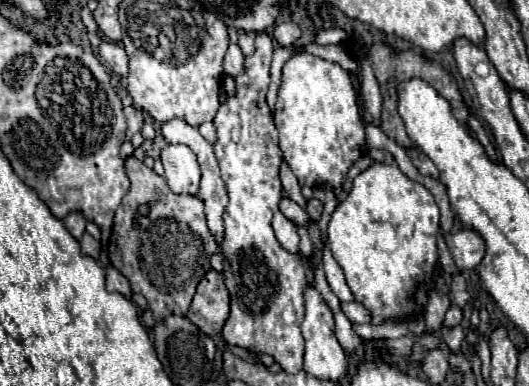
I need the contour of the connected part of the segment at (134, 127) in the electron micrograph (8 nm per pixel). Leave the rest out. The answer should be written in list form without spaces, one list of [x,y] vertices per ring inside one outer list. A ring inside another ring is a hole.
[[[128,105],[124,107],[124,115],[126,115],[126,121],[128,121],[128,131],[126,131],[126,139],[132,139],[134,133],[138,133],[142,129],[142,123],[144,123],[144,117],[142,117],[142,111]]]

